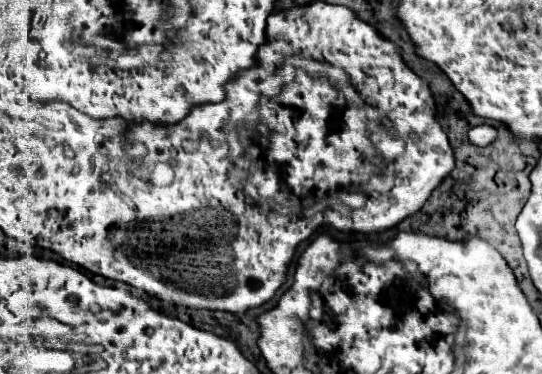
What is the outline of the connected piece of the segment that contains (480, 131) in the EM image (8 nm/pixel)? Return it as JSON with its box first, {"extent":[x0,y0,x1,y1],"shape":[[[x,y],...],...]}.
{"extent":[468,124,498,146],"shape":[[[478,124],[474,126],[470,132],[468,132],[468,138],[472,144],[476,146],[486,146],[486,144],[492,144],[492,140],[496,140],[498,136],[498,130],[490,124]]]}

